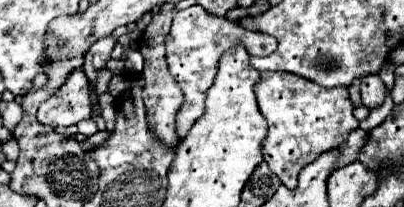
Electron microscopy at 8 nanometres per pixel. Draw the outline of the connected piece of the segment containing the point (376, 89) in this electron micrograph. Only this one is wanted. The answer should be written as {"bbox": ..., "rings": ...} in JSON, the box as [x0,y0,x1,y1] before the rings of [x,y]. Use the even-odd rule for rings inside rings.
{"bbox":[362,75,386,109],"rings":[[[376,75],[376,77],[366,77],[366,79],[362,81],[362,103],[364,103],[368,109],[380,105],[382,99],[384,99],[384,91],[386,91],[386,87],[384,87],[384,83],[380,81],[378,75]]]}

